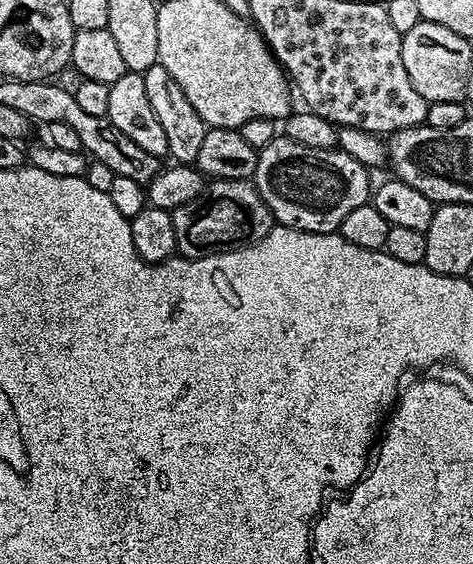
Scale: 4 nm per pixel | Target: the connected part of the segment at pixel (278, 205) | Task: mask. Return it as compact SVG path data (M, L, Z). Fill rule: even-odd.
M276 136L272 144L258 151L258 163L252 179L275 223L293 230L332 234L355 208L367 205L372 198L371 171L360 160L337 148L304 148L296 140Z

